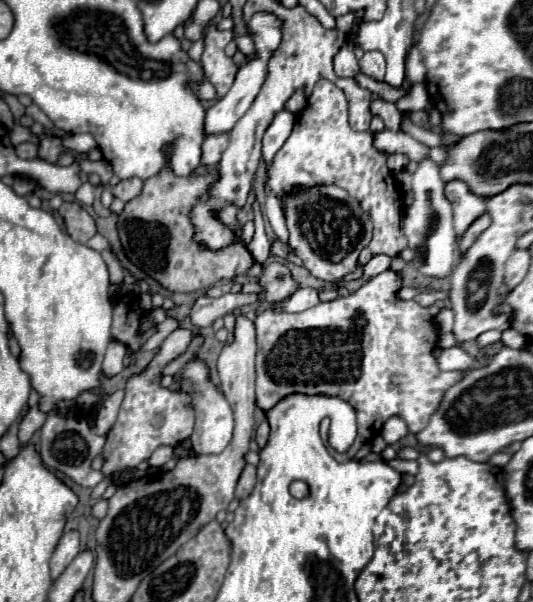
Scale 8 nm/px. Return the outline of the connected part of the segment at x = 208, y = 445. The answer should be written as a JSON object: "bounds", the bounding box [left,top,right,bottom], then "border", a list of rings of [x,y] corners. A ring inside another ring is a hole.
{"bounds":[174,358,234,454],"border":[[[192,358],[184,366],[184,370],[180,374],[176,374],[174,378],[180,382],[180,390],[192,394],[192,404],[194,404],[194,412],[196,412],[196,426],[194,426],[194,432],[190,436],[192,450],[196,454],[220,454],[228,446],[228,442],[232,440],[234,416],[232,416],[232,408],[226,402],[226,398],[212,384],[206,364],[200,362],[198,358]]]}

